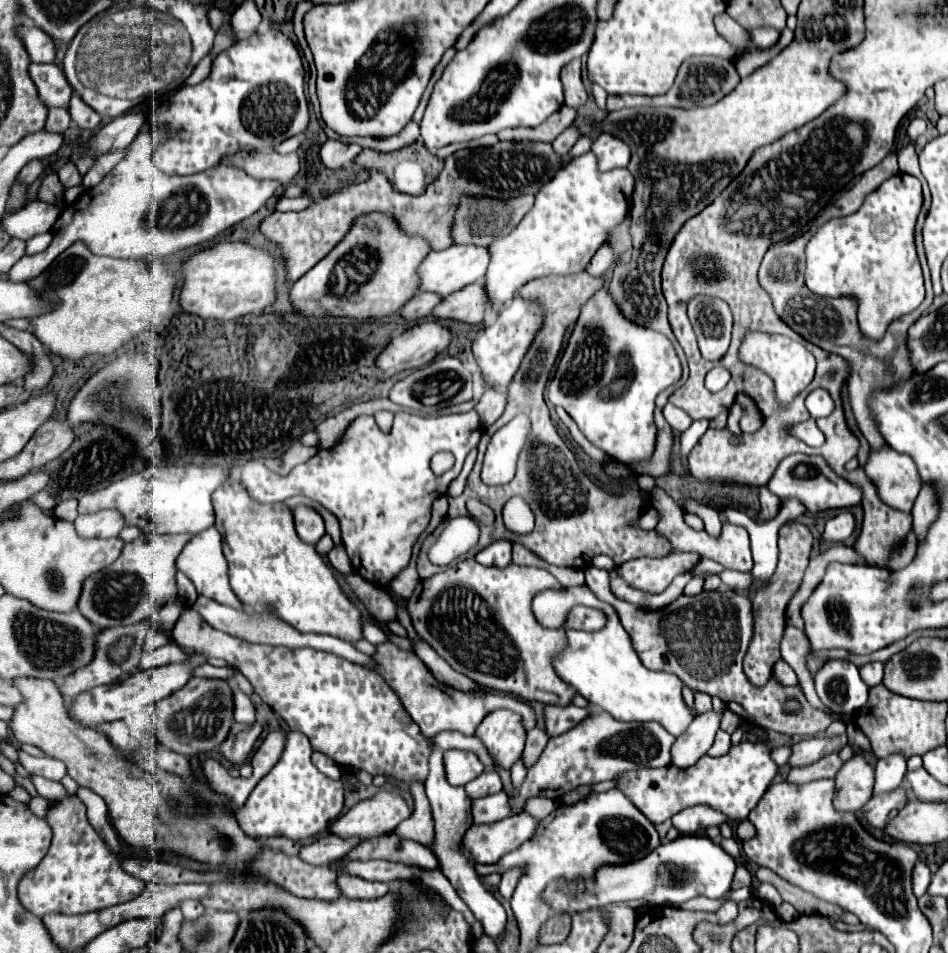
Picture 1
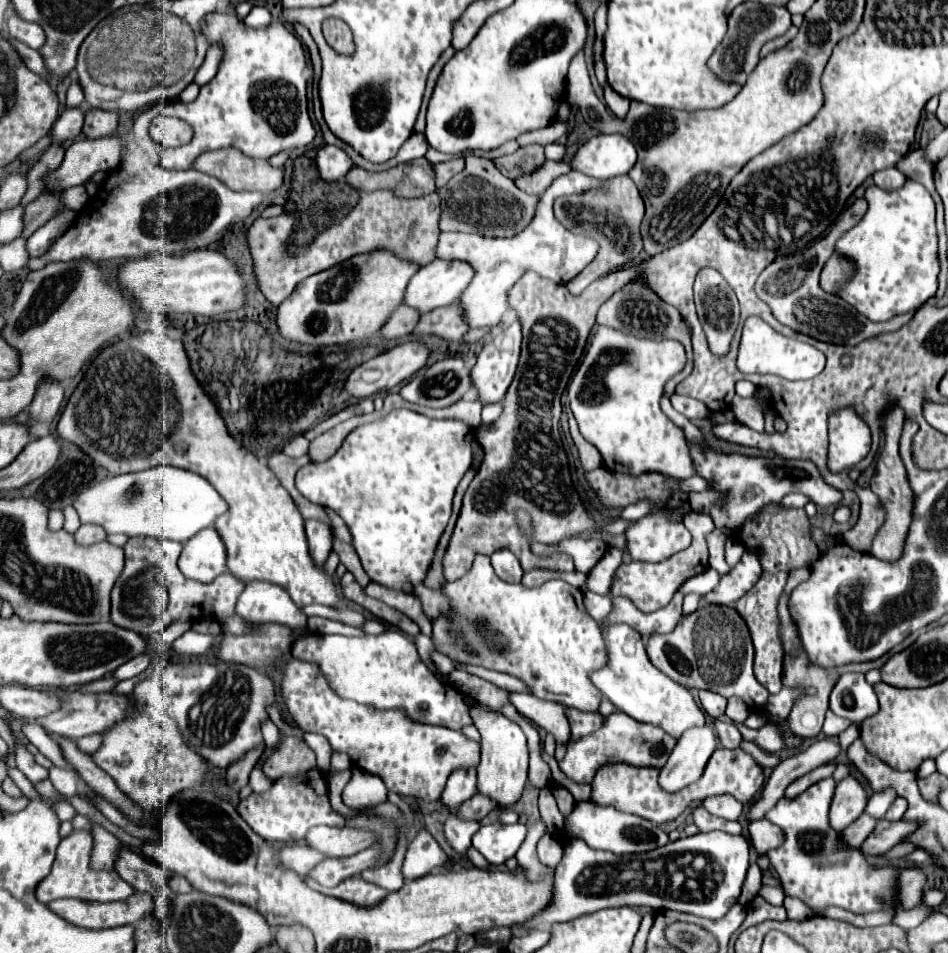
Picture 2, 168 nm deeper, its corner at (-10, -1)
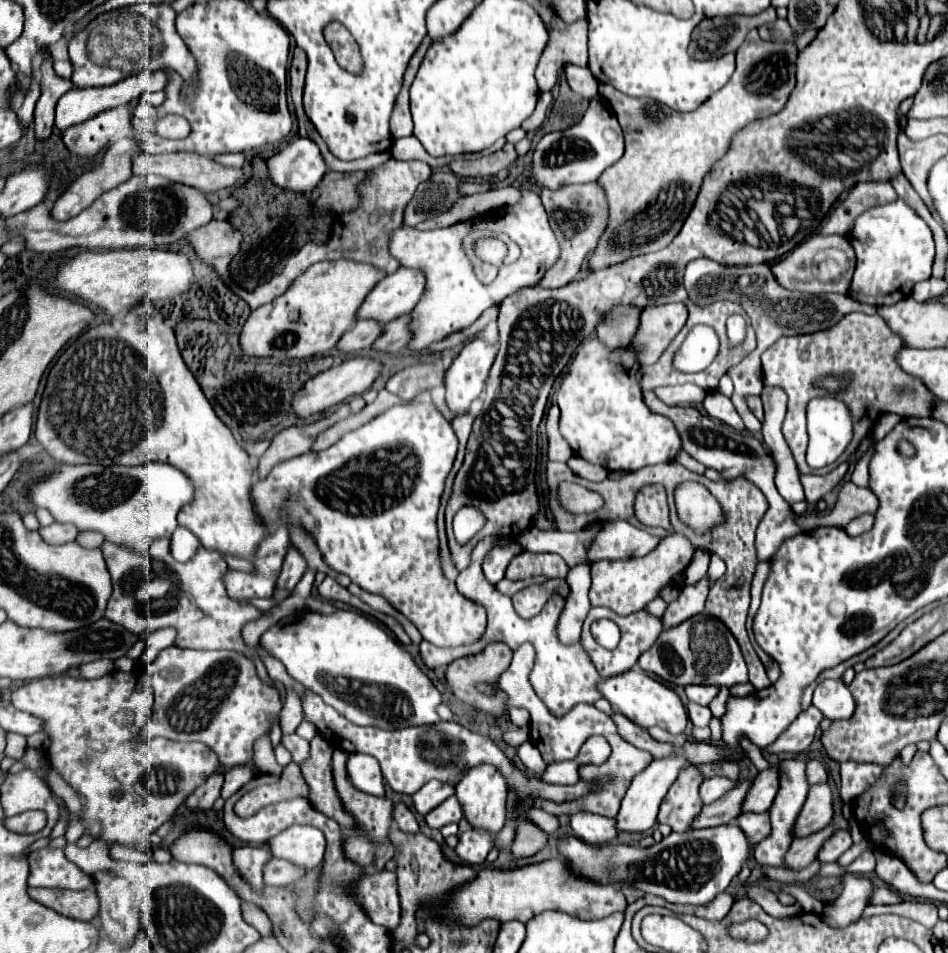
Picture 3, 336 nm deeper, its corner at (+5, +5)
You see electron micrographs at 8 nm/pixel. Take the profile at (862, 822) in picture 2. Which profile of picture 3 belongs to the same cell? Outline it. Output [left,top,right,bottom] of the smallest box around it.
[785,825,835,871]

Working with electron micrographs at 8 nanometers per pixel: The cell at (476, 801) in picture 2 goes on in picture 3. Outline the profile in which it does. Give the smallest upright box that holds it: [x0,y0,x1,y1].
[425,795,463,829]

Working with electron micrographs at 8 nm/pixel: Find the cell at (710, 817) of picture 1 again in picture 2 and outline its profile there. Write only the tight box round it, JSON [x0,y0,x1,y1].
[700,795,742,819]

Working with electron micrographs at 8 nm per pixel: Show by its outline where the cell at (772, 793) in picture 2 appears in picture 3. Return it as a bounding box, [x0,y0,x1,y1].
[691,781,749,829]

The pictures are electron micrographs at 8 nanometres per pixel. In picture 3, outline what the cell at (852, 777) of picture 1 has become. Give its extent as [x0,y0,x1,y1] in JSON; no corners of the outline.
[793,783,833,837]

